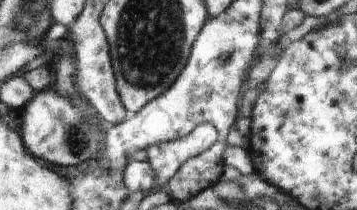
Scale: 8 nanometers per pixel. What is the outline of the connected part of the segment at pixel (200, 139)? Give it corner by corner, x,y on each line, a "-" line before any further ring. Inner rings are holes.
202,125
182,140
158,142
146,146
144,150
147,153
147,161
156,174
156,186
166,189
166,184
178,172
180,166
189,158
208,150
217,138
216,128

